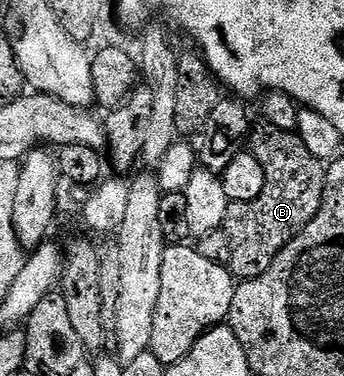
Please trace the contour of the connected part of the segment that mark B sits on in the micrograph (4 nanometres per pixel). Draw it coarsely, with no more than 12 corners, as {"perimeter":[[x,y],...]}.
{"perimeter":[[249,139],[267,173],[254,201],[229,204],[235,278],[269,271],[317,215],[325,162]]}

